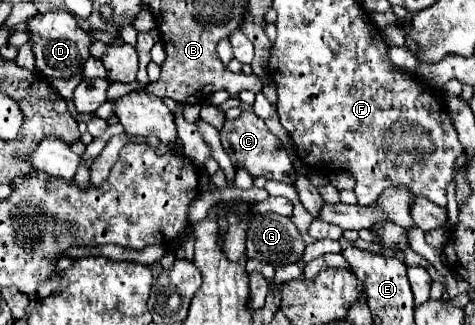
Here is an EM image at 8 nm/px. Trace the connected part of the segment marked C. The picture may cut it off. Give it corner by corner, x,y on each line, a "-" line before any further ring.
243,109
243,113
237,119
225,121
225,125
221,129
221,143
223,143
223,147
225,147
229,159
233,161
235,167
247,169
253,177
265,177
265,179
283,181
283,183
293,185
293,181
295,181
295,169
293,169
293,165
289,161
289,155
287,155
285,147
267,129
267,125
263,123
263,119
257,117
253,111

